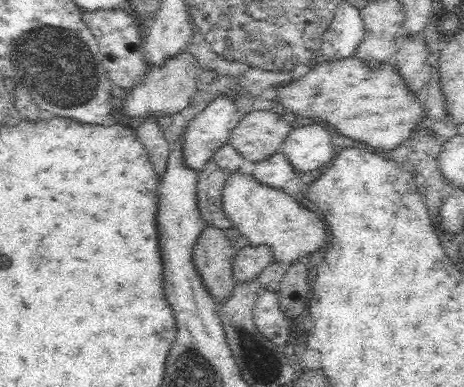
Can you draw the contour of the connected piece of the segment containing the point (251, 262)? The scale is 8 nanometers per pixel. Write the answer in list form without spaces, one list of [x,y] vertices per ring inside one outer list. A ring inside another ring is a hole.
[[[269,243],[249,244],[236,249],[233,264],[236,280],[247,280],[259,276],[263,268],[275,261],[275,251]]]

